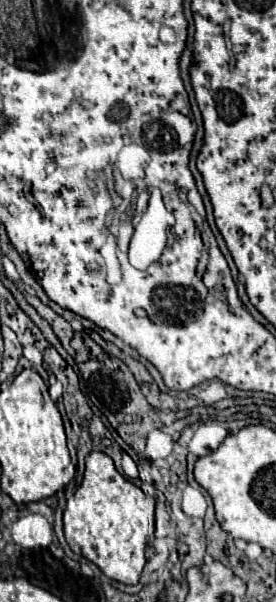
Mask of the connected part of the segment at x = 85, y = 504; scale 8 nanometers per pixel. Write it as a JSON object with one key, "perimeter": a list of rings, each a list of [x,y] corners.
{"perimeter":[[[91,452],[85,458],[85,476],[74,497],[63,513],[65,540],[71,550],[91,560],[107,578],[137,584],[146,563],[145,548],[154,538],[155,499],[119,474],[103,452]]]}

